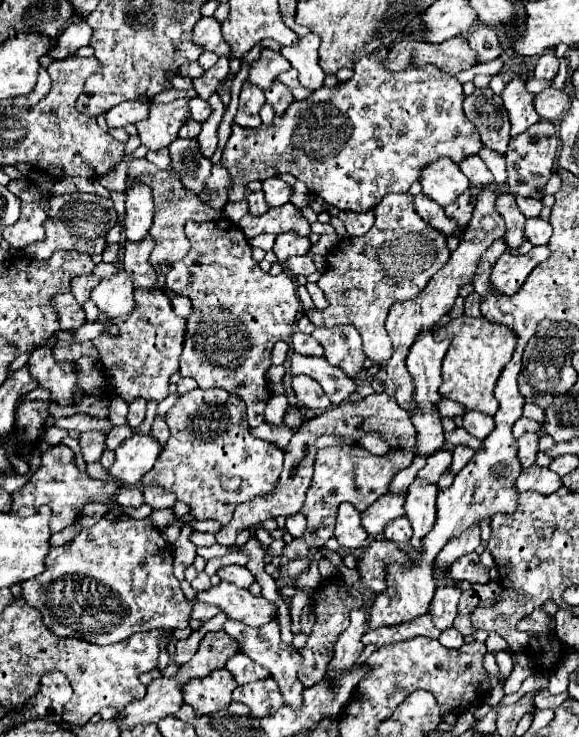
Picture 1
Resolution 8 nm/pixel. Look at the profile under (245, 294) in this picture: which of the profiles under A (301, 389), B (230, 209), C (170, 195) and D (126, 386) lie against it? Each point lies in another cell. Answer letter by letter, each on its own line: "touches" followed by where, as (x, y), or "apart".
A: apart
B: touches (229, 219)
C: touches (188, 239)
D: touches (182, 343)

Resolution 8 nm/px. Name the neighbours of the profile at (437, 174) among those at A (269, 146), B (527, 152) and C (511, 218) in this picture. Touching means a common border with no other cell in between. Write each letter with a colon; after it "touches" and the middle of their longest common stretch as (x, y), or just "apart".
A: touches (436, 160)
B: apart
C: apart

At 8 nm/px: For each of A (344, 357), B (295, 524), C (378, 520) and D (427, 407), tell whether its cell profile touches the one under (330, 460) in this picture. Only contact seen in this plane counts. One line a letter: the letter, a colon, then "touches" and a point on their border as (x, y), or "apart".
A: apart
B: touches (305, 524)
C: touches (373, 502)
D: touches (399, 470)

